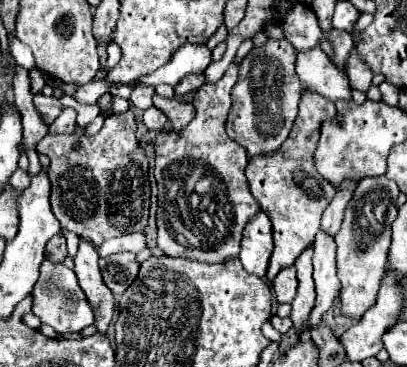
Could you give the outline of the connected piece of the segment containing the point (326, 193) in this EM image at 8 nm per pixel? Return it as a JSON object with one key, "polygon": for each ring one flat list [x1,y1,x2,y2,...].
{"polygon":[[306,91,302,95,298,119,294,121,292,133,282,143,282,147,270,157,254,157,248,163,246,179,250,183,250,193,272,221,274,251,268,263,268,281,272,281,280,269,292,265,296,257,308,245,312,245,312,239,320,229,320,217,336,193,336,189,330,183,326,183,312,165,312,153,320,137,320,125,326,119,334,119,334,115,336,107,332,101,312,91]]}

